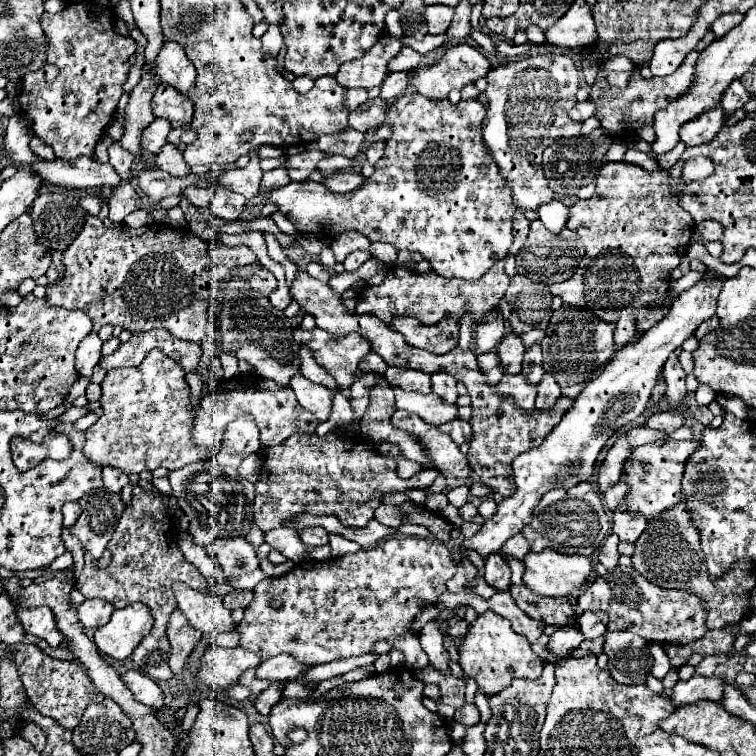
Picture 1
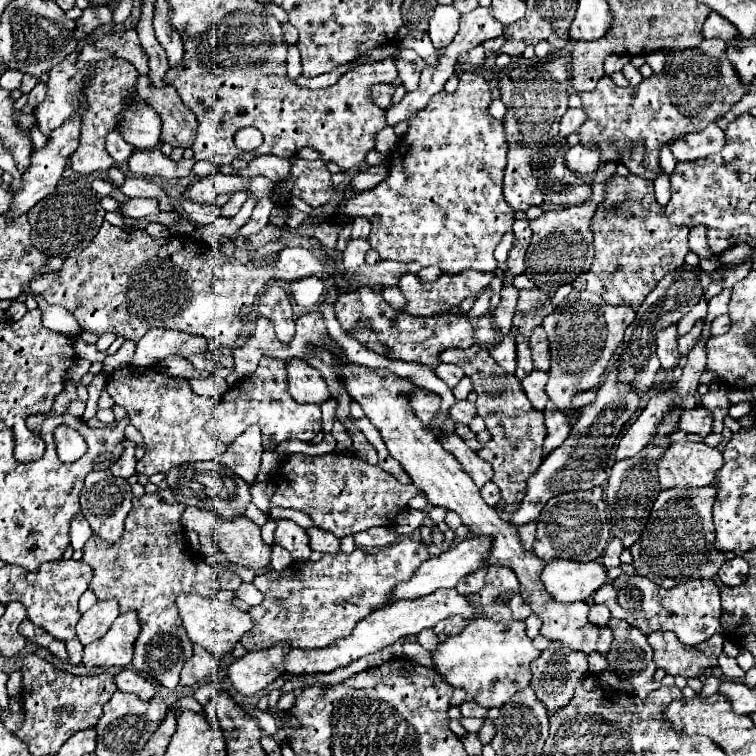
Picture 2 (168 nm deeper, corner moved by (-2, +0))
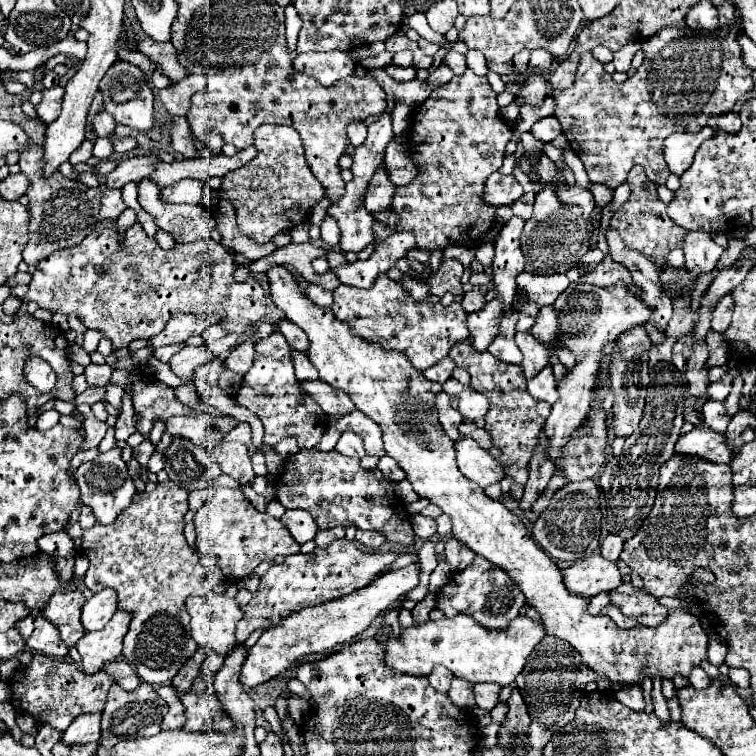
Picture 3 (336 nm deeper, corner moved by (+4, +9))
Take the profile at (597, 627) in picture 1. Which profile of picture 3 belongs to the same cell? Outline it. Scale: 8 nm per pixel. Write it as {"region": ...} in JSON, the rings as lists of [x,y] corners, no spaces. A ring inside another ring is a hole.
{"region":[[[598,593],[596,597],[590,599],[590,603],[588,603],[588,611],[590,611],[592,615],[598,615],[598,613],[602,613],[602,609],[604,609],[606,605],[610,605],[610,597],[608,597],[608,593]]]}

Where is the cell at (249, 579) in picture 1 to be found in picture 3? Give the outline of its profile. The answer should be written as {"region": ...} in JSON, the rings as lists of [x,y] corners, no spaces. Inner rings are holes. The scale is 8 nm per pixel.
{"region":[[[174,481],[158,483],[152,493],[136,493],[130,507],[126,507],[114,523],[102,525],[96,523],[90,529],[84,529],[82,553],[90,561],[88,575],[84,577],[86,587],[92,593],[112,587],[118,593],[118,609],[132,615],[130,631],[124,639],[122,657],[138,671],[142,681],[150,685],[170,683],[180,667],[194,655],[198,649],[190,633],[190,615],[184,607],[188,595],[206,595],[212,589],[212,579],[208,579],[206,569],[200,563],[198,553],[188,547],[184,539],[184,515],[188,511],[188,491]]]}

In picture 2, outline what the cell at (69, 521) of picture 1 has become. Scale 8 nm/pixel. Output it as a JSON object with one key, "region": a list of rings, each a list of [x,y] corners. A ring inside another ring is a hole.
{"region":[[[76,514],[70,520],[70,542],[74,550],[82,550],[82,546],[86,544],[86,540],[92,536],[92,530],[86,522],[86,518],[82,514]]]}

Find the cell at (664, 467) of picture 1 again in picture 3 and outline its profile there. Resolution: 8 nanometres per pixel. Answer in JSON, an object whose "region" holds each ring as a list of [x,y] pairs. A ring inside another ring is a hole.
{"region":[[[694,427],[688,435],[680,437],[676,443],[676,453],[702,457],[714,463],[730,463],[734,449],[730,449],[728,439],[710,427]]]}

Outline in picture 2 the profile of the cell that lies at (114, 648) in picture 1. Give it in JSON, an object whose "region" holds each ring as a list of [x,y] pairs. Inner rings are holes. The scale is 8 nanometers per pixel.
{"region":[[[134,610],[120,614],[110,630],[84,646],[84,666],[128,666],[134,654],[134,642],[140,636],[140,620]]]}

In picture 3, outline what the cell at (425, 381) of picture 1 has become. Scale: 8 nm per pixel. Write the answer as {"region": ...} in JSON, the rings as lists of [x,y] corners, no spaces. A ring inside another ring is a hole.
{"region":[[[442,391],[438,393],[436,397],[436,409],[438,409],[438,419],[440,419],[440,425],[444,429],[444,433],[452,439],[452,441],[458,441],[460,439],[460,433],[458,433],[458,425],[462,423],[462,415],[458,413],[458,409],[454,409],[450,405],[450,397]]]}

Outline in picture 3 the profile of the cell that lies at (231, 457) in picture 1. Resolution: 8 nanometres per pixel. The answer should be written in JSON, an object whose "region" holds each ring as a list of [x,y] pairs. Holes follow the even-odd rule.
{"region":[[[228,443],[214,447],[214,459],[220,465],[222,473],[234,477],[240,485],[246,485],[254,479],[248,447],[244,443]]]}

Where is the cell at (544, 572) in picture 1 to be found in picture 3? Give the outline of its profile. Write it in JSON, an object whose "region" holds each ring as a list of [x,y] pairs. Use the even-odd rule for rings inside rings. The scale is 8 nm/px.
{"region":[[[600,553],[590,555],[590,559],[578,561],[562,571],[564,585],[568,591],[580,597],[594,597],[602,591],[612,591],[622,585],[622,573],[616,563],[604,559]]]}

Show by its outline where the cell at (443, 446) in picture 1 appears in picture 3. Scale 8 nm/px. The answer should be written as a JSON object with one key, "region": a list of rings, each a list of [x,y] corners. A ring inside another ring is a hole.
{"region":[[[462,437],[454,445],[456,445],[456,453],[458,453],[458,467],[462,469],[464,477],[478,483],[480,487],[498,483],[506,475],[504,467],[498,463],[498,459],[494,459],[474,439]]]}

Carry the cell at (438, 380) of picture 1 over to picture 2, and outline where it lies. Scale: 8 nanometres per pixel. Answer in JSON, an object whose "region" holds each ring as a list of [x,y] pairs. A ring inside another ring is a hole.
{"region":[[[440,364],[434,372],[436,372],[436,376],[438,376],[448,388],[454,388],[454,386],[462,380],[462,376],[464,376],[464,372],[462,372],[458,366],[452,366],[452,364]]]}

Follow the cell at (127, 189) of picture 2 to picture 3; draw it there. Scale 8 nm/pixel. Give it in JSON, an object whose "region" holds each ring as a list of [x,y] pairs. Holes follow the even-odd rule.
{"region":[[[150,179],[138,183],[138,201],[142,209],[150,213],[158,229],[170,233],[176,243],[206,239],[216,227],[210,215],[200,215],[200,205],[166,205],[158,193],[160,189]]]}

